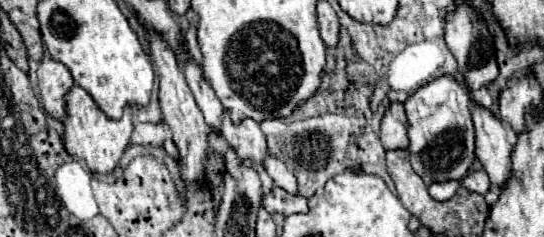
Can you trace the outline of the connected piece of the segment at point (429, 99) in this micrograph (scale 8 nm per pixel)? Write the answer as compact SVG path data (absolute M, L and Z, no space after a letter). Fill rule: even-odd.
M441 76L415 90L405 102L409 162L425 184L461 180L475 160L475 130L469 112L469 96L455 76Z

